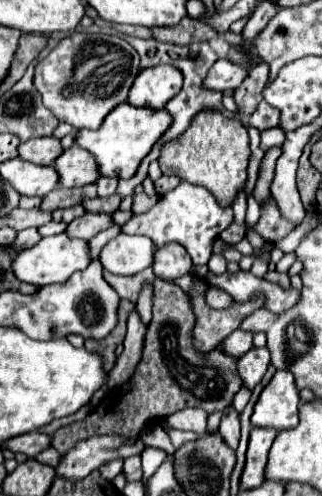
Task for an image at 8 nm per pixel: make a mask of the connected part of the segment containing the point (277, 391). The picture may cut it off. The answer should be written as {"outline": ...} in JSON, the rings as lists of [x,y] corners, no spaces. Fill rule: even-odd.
{"outline":[[[277,371],[259,395],[251,423],[253,427],[267,427],[277,431],[293,429],[299,423],[297,407],[299,393],[293,383],[291,371]]]}

